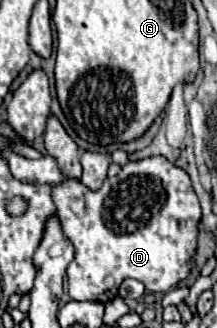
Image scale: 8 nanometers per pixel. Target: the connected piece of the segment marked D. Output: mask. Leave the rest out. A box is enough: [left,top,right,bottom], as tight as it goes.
[53,156,201,302]

